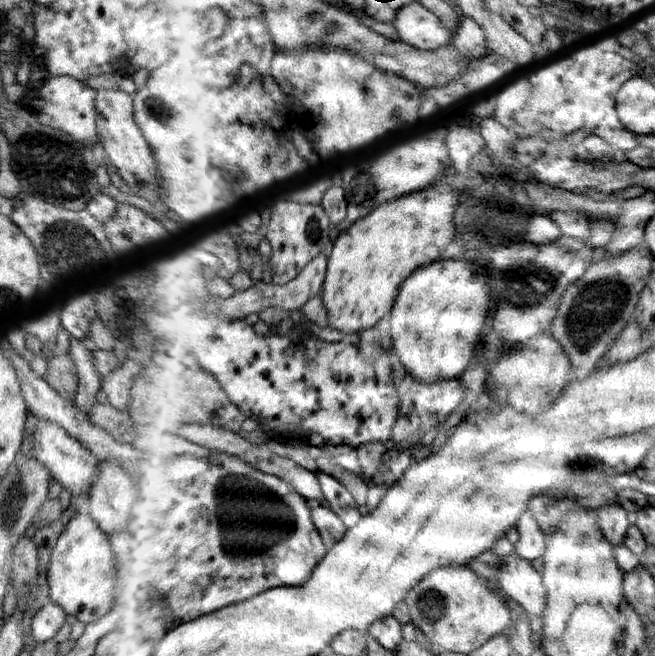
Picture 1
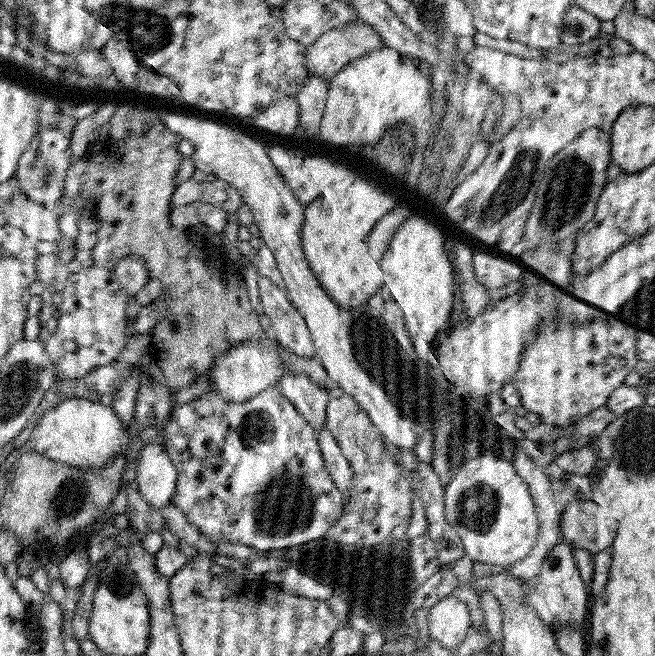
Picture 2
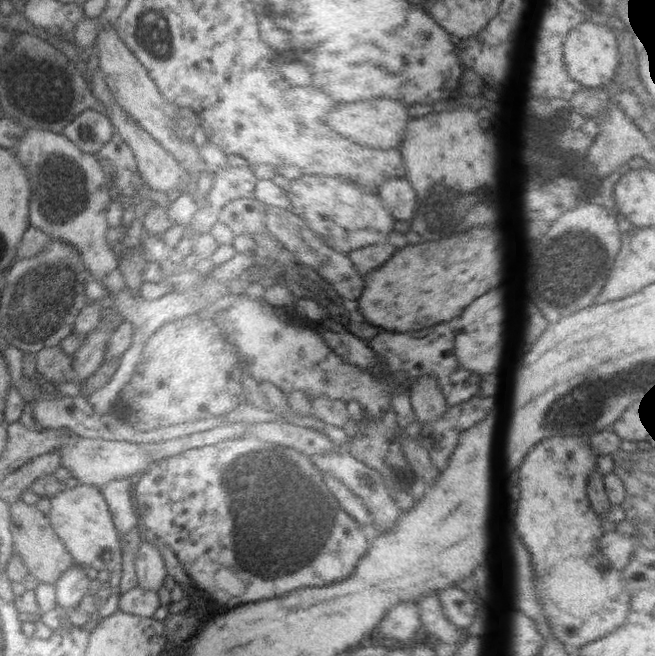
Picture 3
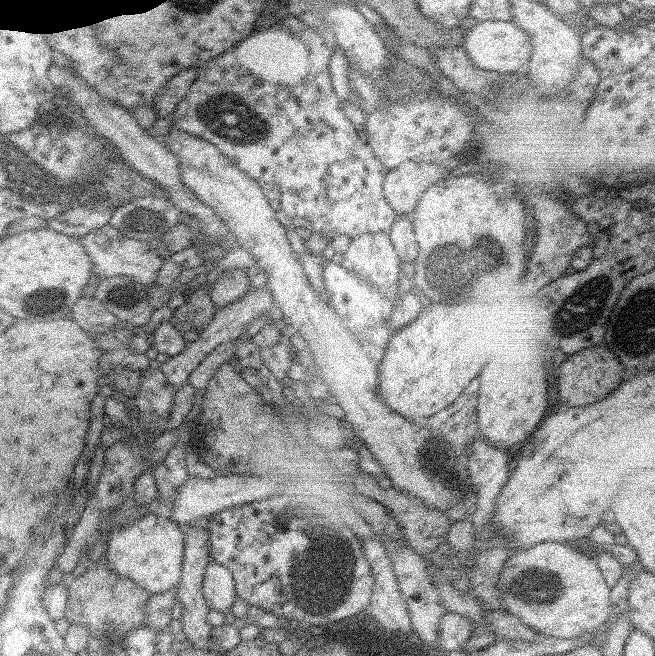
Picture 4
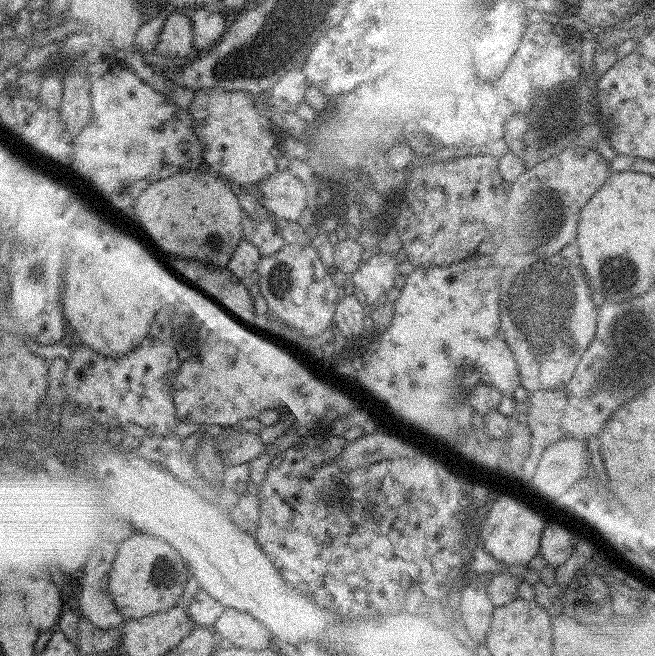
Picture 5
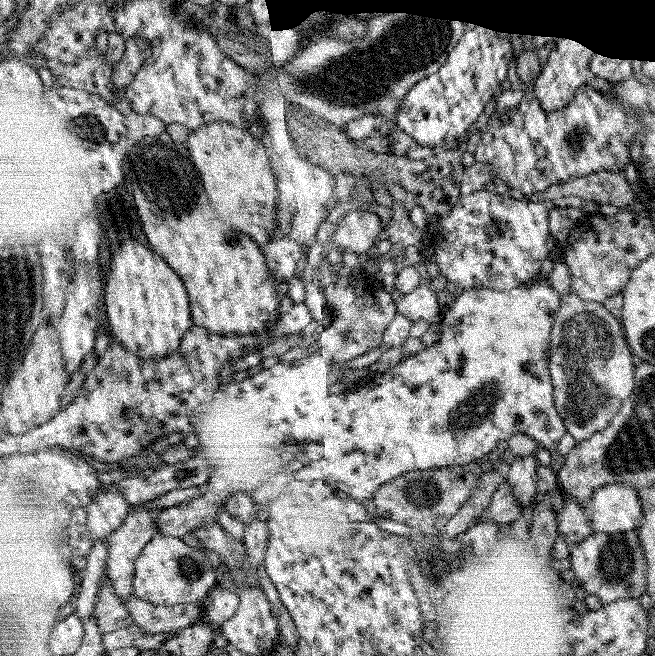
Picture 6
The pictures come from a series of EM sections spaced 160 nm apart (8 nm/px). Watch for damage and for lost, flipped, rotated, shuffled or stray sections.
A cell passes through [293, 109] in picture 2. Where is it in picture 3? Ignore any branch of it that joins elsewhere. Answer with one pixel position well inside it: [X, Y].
[343, 214]

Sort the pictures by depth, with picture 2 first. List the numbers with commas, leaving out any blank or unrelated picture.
2, 4, 3, 1, 5, 6

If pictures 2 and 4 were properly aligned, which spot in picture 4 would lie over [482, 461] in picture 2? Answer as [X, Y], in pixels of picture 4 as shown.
[549, 546]

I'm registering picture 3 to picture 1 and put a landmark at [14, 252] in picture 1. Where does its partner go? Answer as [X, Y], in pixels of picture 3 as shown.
[0, 193]

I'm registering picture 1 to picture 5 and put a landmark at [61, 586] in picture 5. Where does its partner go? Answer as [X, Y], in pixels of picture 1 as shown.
[530, 615]

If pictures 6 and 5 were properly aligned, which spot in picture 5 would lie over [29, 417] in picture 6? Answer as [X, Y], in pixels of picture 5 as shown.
[10, 425]

